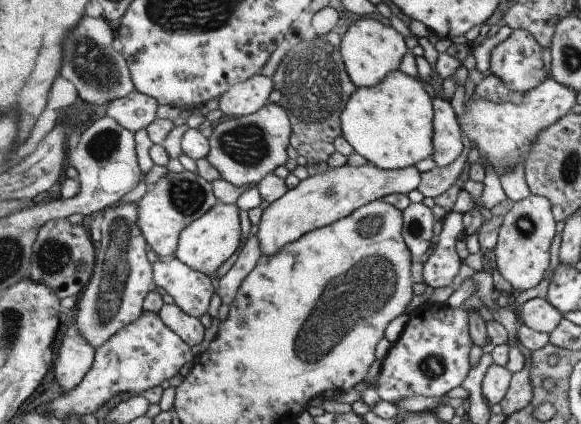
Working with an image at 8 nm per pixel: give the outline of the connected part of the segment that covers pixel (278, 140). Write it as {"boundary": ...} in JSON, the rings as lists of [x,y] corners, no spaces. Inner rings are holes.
{"boundary":[[[268,103],[257,112],[219,122],[208,139],[209,154],[205,159],[221,174],[221,179],[243,188],[257,185],[265,176],[274,173],[288,160],[291,124],[285,110],[279,104]]]}

